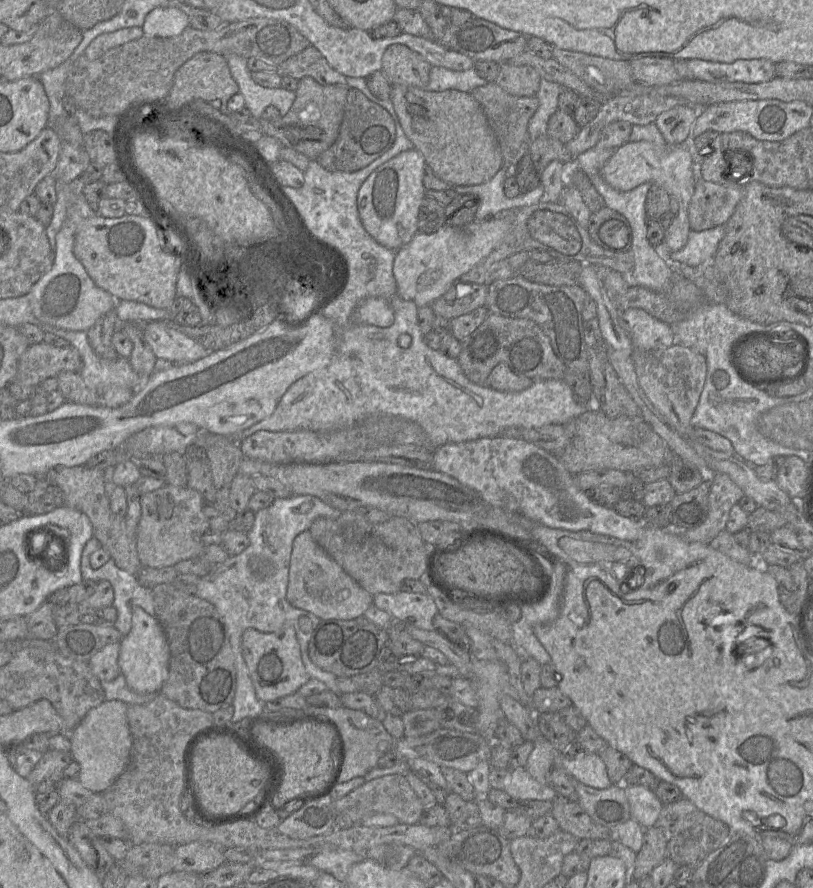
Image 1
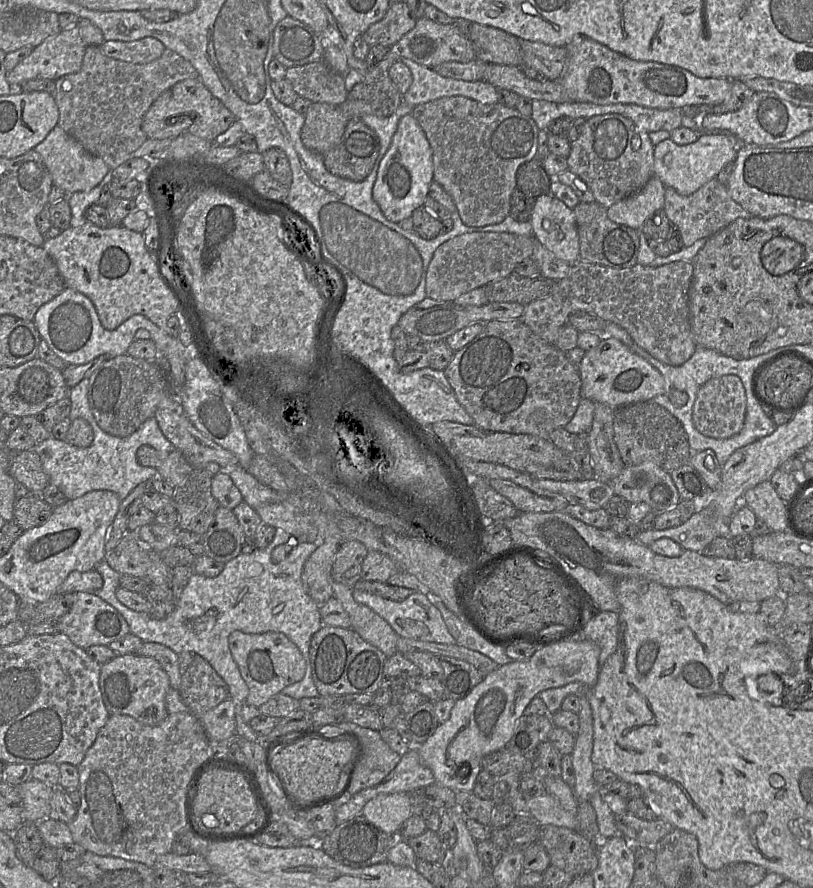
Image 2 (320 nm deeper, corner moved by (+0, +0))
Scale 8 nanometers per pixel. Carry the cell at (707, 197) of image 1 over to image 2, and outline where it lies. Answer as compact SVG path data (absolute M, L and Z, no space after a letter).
M717 178L711 179L697 191L687 196L679 194L673 188L666 187L663 210L671 224L679 229L685 247L691 246L701 238L708 239L738 218L751 216L731 197L727 186Z

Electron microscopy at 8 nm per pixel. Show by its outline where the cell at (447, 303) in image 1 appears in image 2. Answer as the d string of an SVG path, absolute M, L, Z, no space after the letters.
M426 297L402 315L398 326L409 336L417 336L425 341L444 341L473 323L487 324L493 320L521 319L525 306L516 302L487 302L481 306L460 306L454 301L440 301Z

